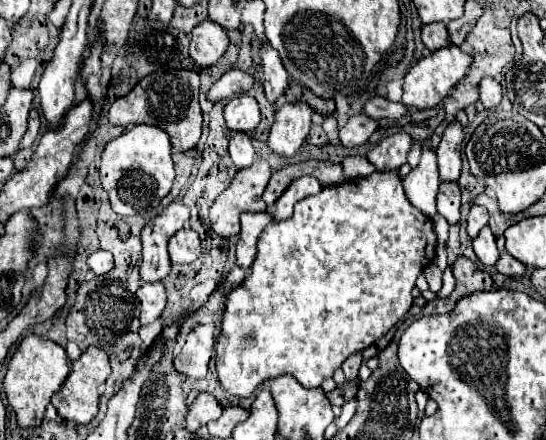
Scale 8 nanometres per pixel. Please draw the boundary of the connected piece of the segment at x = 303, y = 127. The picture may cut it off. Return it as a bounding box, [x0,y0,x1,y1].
[268,102,312,158]

